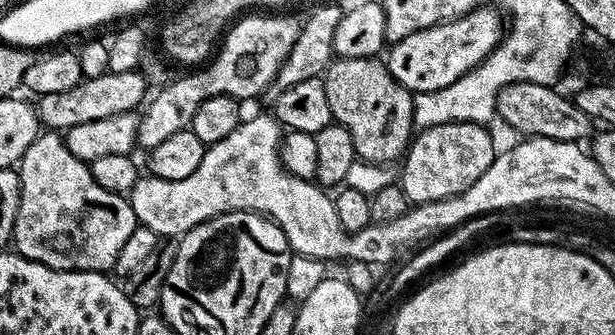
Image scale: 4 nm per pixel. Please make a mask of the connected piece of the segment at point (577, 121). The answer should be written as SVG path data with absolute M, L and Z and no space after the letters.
M513 82L505 86L495 99L495 116L503 119L520 137L540 136L561 142L587 142L597 124L577 106L570 95L562 96L554 87L537 82Z

